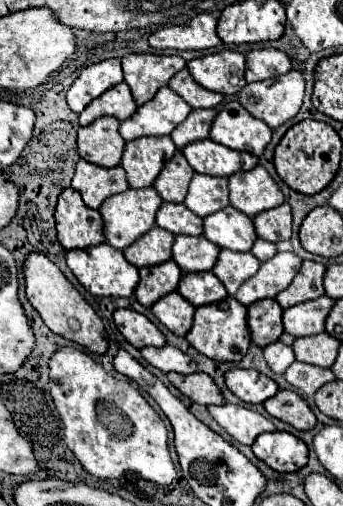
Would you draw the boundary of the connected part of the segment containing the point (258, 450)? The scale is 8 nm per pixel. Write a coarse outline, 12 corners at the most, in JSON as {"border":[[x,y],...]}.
{"border":[[286,431],[262,433],[252,451],[268,467],[294,473],[306,443]]}

